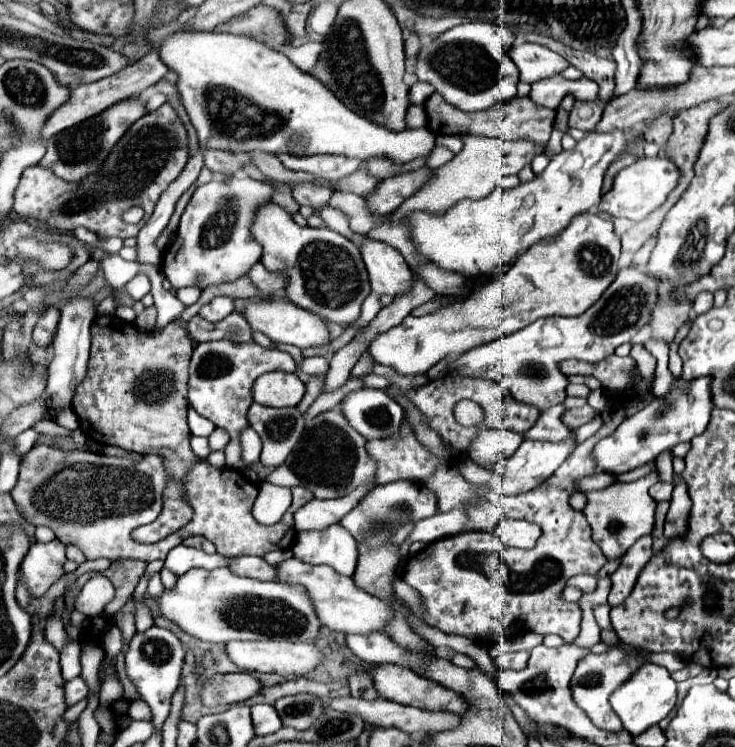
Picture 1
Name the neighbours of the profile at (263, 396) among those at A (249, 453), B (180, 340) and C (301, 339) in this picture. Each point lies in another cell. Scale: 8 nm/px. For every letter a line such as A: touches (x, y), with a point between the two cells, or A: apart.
A: apart
B: apart
C: apart

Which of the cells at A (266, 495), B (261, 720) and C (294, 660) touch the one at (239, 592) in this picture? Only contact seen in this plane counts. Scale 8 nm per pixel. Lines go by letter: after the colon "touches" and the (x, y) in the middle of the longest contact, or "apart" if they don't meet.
A: apart
B: apart
C: touches (243, 640)

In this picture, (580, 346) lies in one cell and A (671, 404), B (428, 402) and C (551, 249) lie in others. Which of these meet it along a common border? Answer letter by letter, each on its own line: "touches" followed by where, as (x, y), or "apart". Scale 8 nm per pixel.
A: apart
B: touches (500, 386)
C: touches (540, 318)

